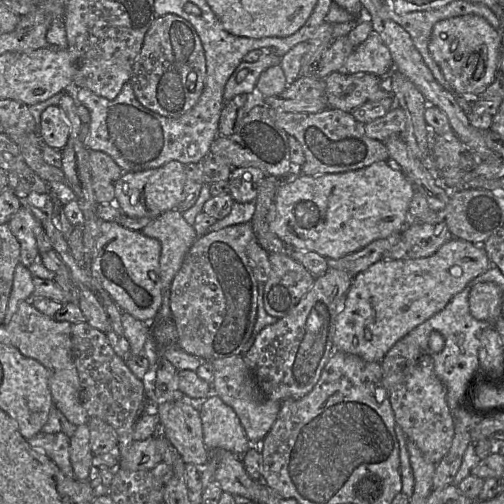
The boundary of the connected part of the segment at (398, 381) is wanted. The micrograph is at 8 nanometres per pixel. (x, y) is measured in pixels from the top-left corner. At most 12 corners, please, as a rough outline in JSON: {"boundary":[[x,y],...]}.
{"boundary":[[408,333],[380,365],[395,423],[437,465],[454,426]]}

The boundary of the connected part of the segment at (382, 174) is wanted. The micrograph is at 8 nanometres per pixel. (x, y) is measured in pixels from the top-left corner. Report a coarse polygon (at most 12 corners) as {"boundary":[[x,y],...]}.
{"boundary":[[391,161],[279,187],[271,231],[340,259],[404,230]]}

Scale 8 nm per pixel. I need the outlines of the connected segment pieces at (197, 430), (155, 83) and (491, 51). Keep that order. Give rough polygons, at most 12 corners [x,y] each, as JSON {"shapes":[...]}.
{"shapes":[[[153,403],[160,432],[186,464],[210,459],[199,408]],[[175,14],[156,17],[130,83],[161,116],[198,102],[204,49]],[[477,15],[433,26],[429,52],[453,93],[493,82],[500,32]]]}

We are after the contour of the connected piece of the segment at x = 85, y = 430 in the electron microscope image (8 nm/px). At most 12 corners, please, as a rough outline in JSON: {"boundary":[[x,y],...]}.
{"boundary":[[88,424],[70,439],[70,462],[75,480],[87,482],[94,455]]}

